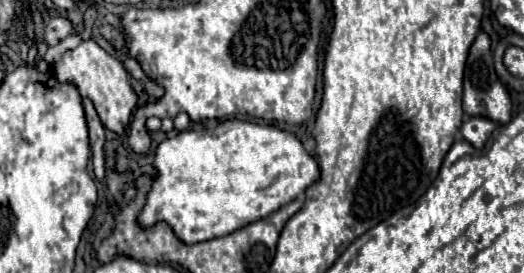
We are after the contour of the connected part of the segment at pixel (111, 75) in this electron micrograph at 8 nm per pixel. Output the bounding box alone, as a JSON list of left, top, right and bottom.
[55,40,137,134]

